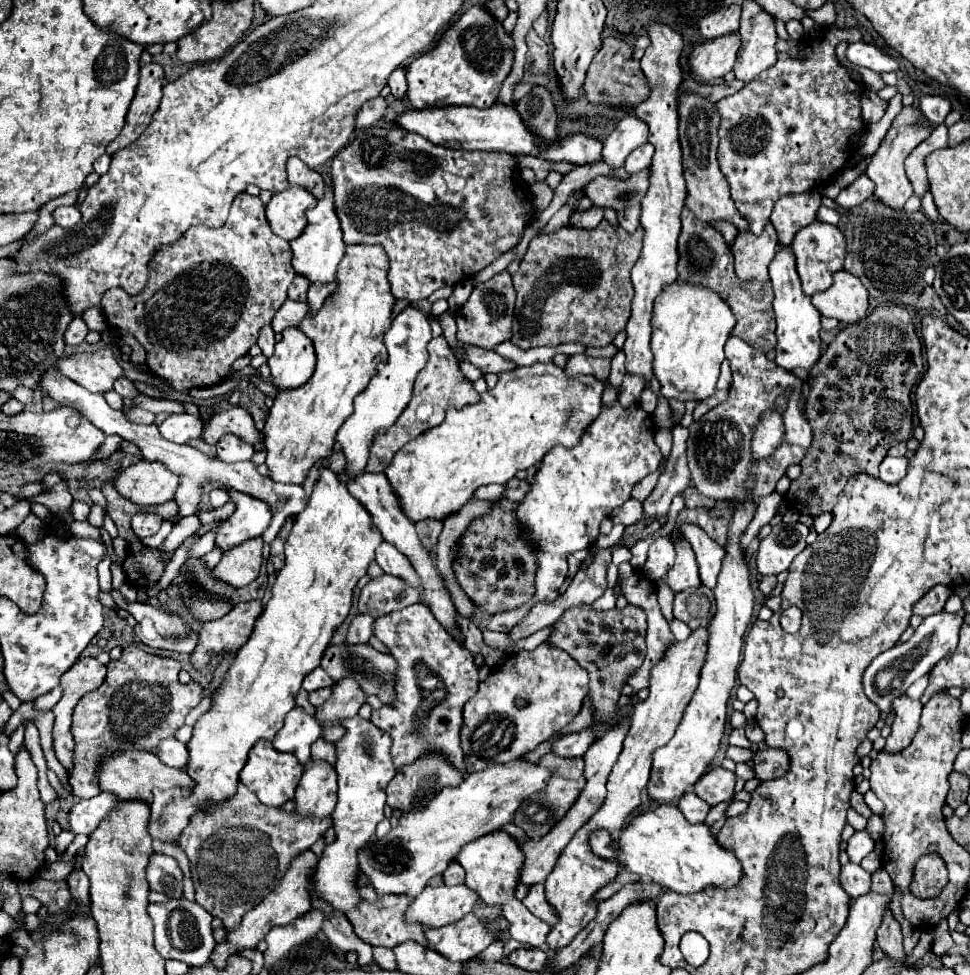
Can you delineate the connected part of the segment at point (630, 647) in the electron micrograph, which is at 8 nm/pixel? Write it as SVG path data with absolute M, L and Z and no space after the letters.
M633 605L603 613L591 611L591 607L577 607L565 611L565 615L555 625L555 633L547 639L553 647L565 649L579 661L583 669L589 671L589 697L593 701L597 721L609 721L617 713L621 687L645 659L645 629L645 613Z

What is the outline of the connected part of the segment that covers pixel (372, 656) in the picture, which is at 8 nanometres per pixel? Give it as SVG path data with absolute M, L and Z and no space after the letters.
M339 643L339 645L329 645L323 659L321 659L321 669L329 673L329 677L339 683L343 677L355 677L361 685L361 689L369 695L375 693L383 703L393 701L393 681L395 681L395 659L387 653L381 653L373 649L369 643L359 643L359 645L349 645L349 643Z

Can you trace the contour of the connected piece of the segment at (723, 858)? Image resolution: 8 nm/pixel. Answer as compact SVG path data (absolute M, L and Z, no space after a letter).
M657 807L635 817L619 837L619 853L611 849L611 835L607 831L597 831L591 837L591 847L595 855L605 859L617 859L629 871L637 873L641 879L655 881L671 891L693 895L705 891L705 887L735 887L743 879L741 861L733 851L721 847L711 833L707 823L689 823L683 819L677 807Z

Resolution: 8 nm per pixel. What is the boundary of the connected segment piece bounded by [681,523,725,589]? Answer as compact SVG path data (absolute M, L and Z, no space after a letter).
M685 523L685 527L681 527L681 533L691 543L693 551L697 555L703 585L713 589L717 585L721 563L725 559L725 547L713 543L713 539L709 539L709 535L705 535L705 533L701 535L701 531L697 531L695 523Z

